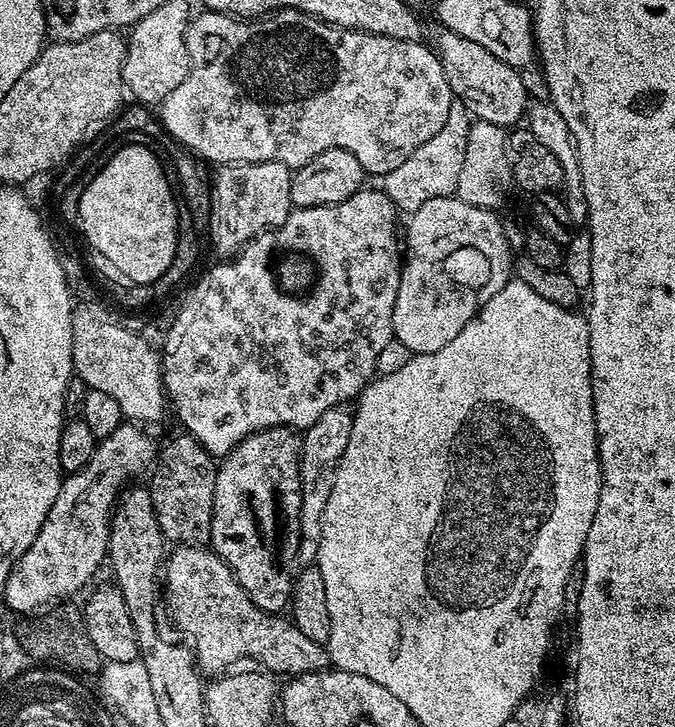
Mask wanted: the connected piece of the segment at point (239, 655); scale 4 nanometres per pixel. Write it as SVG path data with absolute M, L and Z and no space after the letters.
M185 544L173 547L167 553L162 565L162 600L166 608L168 603L168 608L172 611L173 622L192 639L190 647L194 653L194 663L205 677L219 677L231 669L228 668L231 664L236 664L247 656L257 660L261 669L272 674L285 672L285 677L288 678L307 672L323 672L329 667L327 647L306 638L306 634L302 634L302 630L298 630L283 615L267 612L256 606L250 594L242 590L228 563L217 552L212 551L211 547Z

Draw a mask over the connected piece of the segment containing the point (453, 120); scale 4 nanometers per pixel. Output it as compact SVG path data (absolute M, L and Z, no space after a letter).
M453 97L445 125L441 130L438 130L433 138L427 139L422 146L418 146L417 150L414 150L414 153L410 154L396 170L377 177L376 187L380 192L384 192L404 214L418 210L423 202L428 202L432 198L453 195L457 188L458 174L464 162L471 123L472 117L468 107L460 99Z

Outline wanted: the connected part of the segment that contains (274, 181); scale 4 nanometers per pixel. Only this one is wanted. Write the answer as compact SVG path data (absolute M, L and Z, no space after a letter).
M267 160L221 164L215 171L210 176L212 201L206 231L212 239L213 250L220 255L217 257L231 258L254 237L280 228L282 222L286 222L288 215L293 212L294 205L290 198L293 169L282 162Z

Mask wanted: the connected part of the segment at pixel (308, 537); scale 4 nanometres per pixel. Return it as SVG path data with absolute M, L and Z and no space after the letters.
M341 406L326 410L314 426L303 429L300 441L300 545L296 551L297 561L301 565L315 565L318 546L322 542L326 502L334 490L334 474L340 469L342 454L348 450L352 427L353 409Z

